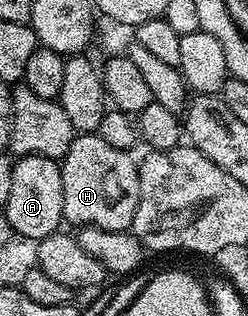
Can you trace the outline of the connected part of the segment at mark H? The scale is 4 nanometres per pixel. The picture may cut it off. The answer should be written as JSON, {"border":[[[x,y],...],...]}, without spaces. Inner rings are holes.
{"border":[[[96,134],[74,135],[67,154],[62,156],[63,214],[74,226],[99,227],[107,231],[132,229],[135,210],[139,206],[138,161],[123,150],[103,142]]]}

